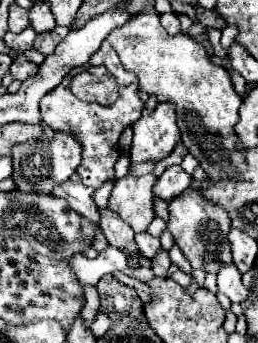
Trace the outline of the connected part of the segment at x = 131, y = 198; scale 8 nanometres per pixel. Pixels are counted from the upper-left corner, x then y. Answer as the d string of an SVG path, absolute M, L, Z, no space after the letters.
M143 175L143 177L123 177L115 181L113 193L109 197L109 209L119 213L119 217L131 225L135 233L147 231L149 223L155 219L153 213L153 185L155 177Z

